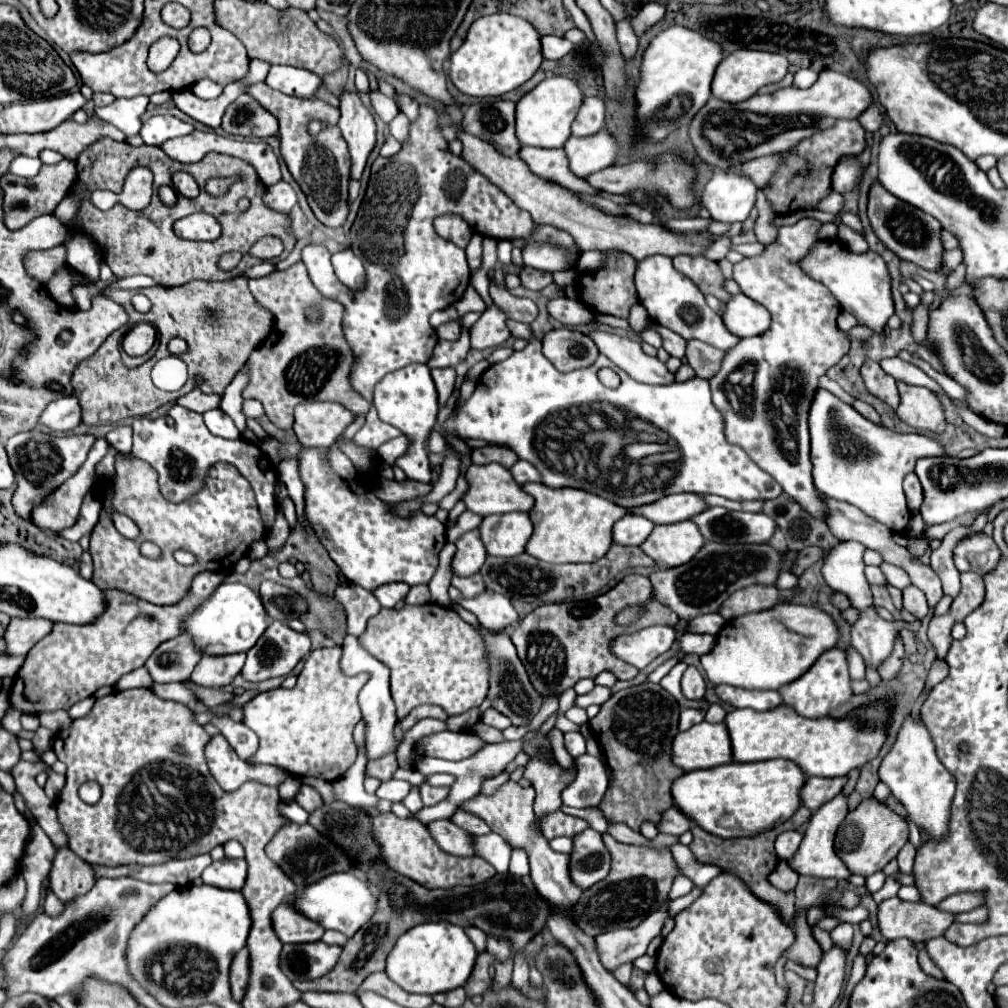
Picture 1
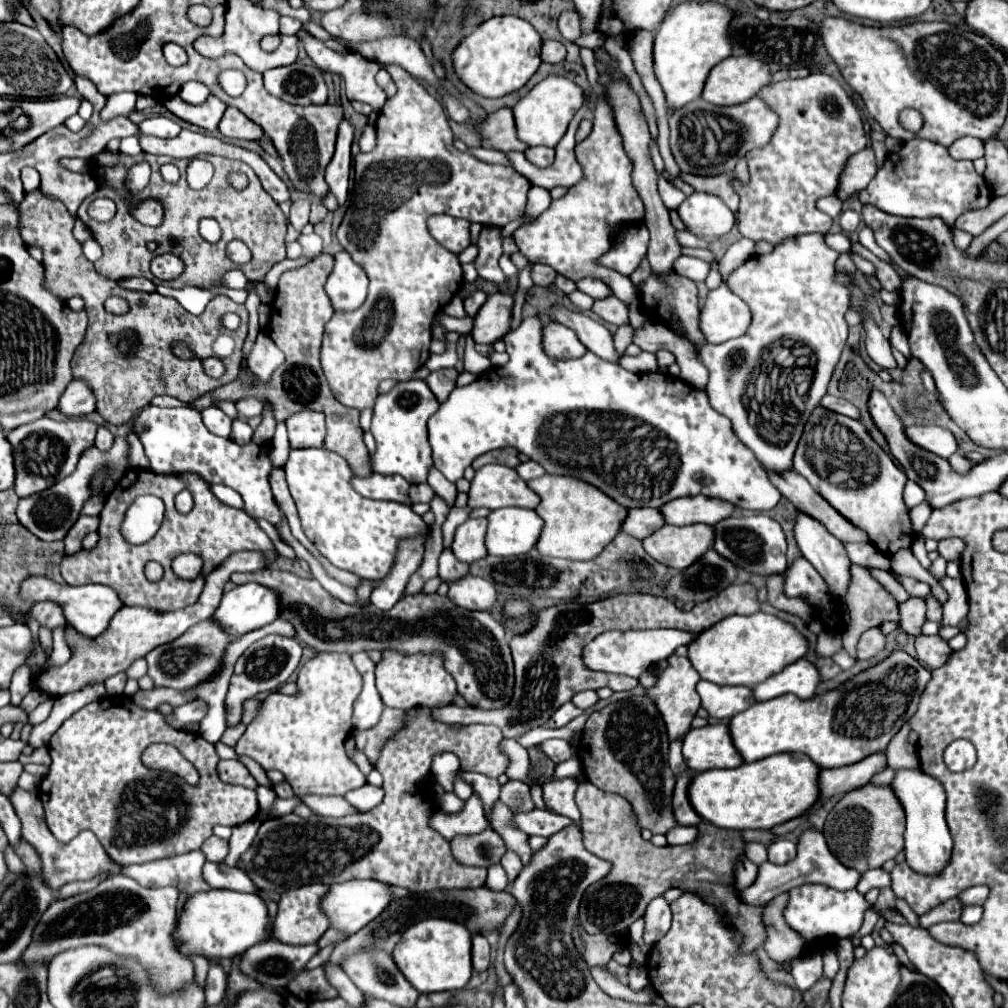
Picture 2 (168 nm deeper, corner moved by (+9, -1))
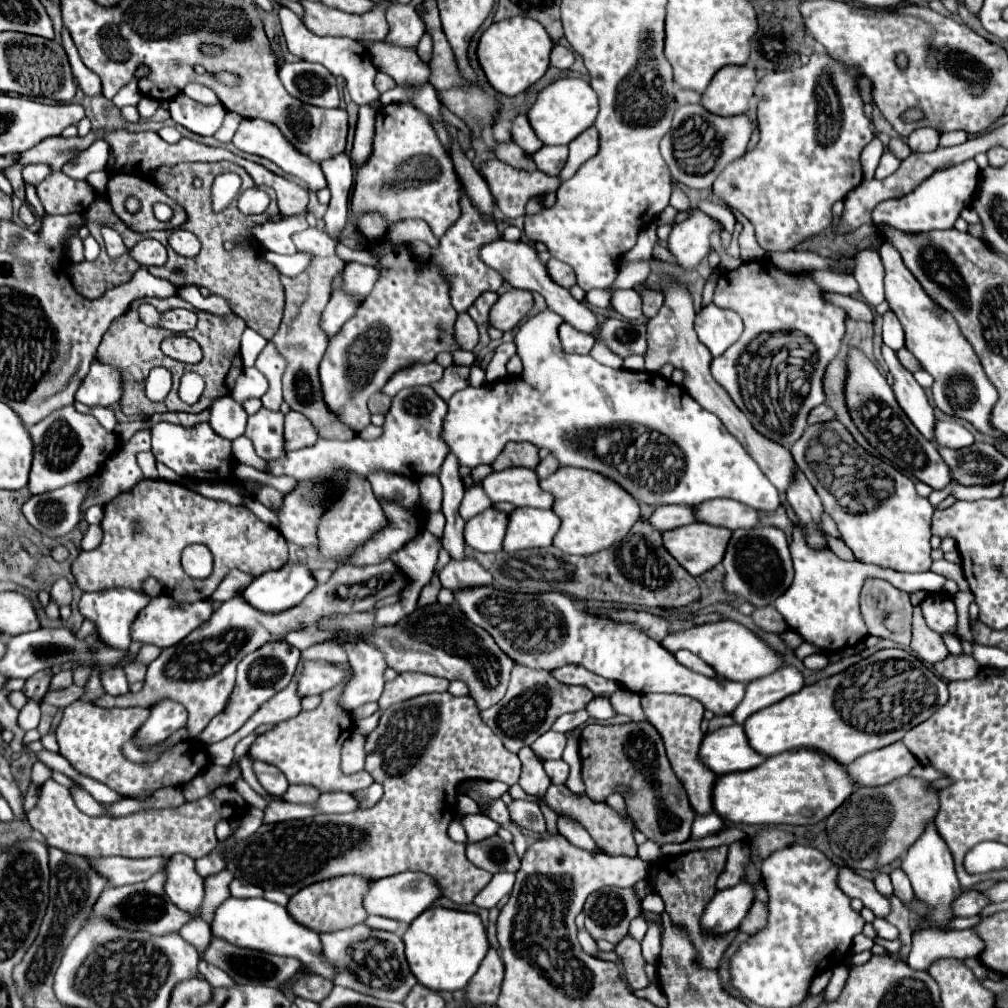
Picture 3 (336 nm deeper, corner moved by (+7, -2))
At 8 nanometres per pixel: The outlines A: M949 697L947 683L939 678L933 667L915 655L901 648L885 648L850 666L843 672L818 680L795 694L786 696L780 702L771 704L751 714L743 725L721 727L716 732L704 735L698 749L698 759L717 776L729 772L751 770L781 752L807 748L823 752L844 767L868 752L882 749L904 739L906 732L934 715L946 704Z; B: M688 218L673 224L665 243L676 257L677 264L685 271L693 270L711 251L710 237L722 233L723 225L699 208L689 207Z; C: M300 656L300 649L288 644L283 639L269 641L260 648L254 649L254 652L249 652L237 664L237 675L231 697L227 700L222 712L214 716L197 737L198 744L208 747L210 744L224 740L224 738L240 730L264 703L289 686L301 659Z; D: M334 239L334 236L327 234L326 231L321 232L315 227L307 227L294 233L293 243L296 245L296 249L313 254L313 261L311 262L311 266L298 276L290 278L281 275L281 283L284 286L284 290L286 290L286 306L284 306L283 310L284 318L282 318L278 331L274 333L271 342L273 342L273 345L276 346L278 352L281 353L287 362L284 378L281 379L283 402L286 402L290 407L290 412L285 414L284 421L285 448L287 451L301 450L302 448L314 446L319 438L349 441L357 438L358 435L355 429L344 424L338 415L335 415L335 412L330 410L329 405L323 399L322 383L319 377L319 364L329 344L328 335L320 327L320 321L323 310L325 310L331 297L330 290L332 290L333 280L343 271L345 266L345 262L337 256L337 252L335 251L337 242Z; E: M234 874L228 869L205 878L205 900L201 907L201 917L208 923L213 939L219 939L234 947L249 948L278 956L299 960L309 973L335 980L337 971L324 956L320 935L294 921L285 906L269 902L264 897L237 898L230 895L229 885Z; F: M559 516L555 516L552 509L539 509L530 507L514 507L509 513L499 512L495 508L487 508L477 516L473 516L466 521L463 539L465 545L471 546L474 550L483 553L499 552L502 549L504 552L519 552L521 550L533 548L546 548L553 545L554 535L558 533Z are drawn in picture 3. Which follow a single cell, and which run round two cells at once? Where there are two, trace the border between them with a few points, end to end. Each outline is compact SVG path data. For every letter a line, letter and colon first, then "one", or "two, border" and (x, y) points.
A: two, border (743, 725), (742, 732), (746, 737), (747, 744), (757, 754), (764, 757)
B: one
C: one
D: two, border (290, 411), (294, 410), (303, 413), (316, 428), (319, 437)
E: two, border (230, 896), (214, 910), (208, 923)
F: two, border (507, 513), (505, 532), (501, 541), (502, 548)

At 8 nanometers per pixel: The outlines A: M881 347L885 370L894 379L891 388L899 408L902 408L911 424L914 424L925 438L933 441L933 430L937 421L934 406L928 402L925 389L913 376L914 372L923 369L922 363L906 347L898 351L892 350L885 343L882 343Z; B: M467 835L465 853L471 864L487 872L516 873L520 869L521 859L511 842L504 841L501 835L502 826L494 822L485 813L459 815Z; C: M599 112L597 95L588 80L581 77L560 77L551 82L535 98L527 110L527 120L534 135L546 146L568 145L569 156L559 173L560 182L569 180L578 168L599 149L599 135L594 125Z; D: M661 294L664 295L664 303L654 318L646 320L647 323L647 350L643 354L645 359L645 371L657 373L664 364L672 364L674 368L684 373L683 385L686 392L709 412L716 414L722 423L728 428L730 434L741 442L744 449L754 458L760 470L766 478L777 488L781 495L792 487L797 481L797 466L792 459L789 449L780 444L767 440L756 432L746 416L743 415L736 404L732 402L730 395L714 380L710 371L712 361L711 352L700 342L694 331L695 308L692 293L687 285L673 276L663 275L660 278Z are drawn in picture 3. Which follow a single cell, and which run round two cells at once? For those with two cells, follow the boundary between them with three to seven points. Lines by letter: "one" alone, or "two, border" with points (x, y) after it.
A: two, border (897, 351), (897, 359), (912, 373)
B: two, border (496, 835), (490, 835), (467, 843)
C: two, border (592, 125), (581, 131), (568, 145)
D: one

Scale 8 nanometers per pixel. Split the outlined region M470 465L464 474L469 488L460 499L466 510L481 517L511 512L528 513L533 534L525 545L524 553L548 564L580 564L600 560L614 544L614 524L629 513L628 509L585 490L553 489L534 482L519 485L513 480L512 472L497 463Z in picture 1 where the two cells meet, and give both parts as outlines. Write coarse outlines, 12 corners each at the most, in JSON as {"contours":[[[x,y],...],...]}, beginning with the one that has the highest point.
{"contours":[[[497,463],[470,464],[466,510],[528,513],[534,498]],[[534,482],[524,553],[548,564],[600,560],[628,509]]]}

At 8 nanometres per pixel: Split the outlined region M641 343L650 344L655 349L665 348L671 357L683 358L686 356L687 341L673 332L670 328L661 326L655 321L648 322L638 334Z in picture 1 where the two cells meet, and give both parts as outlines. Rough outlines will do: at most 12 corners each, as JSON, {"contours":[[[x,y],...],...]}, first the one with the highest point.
{"contours":[[[648,322],[651,329],[661,336],[662,347],[671,357],[686,356],[687,341],[670,328]],[[654,329],[640,332],[641,343],[662,347],[661,336]]]}

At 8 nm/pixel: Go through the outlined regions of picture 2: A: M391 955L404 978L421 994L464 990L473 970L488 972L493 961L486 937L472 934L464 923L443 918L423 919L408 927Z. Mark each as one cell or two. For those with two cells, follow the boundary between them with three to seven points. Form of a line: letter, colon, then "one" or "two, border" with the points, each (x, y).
A: two, border (473, 934), (471, 936), (470, 950), (470, 961), (473, 969)

